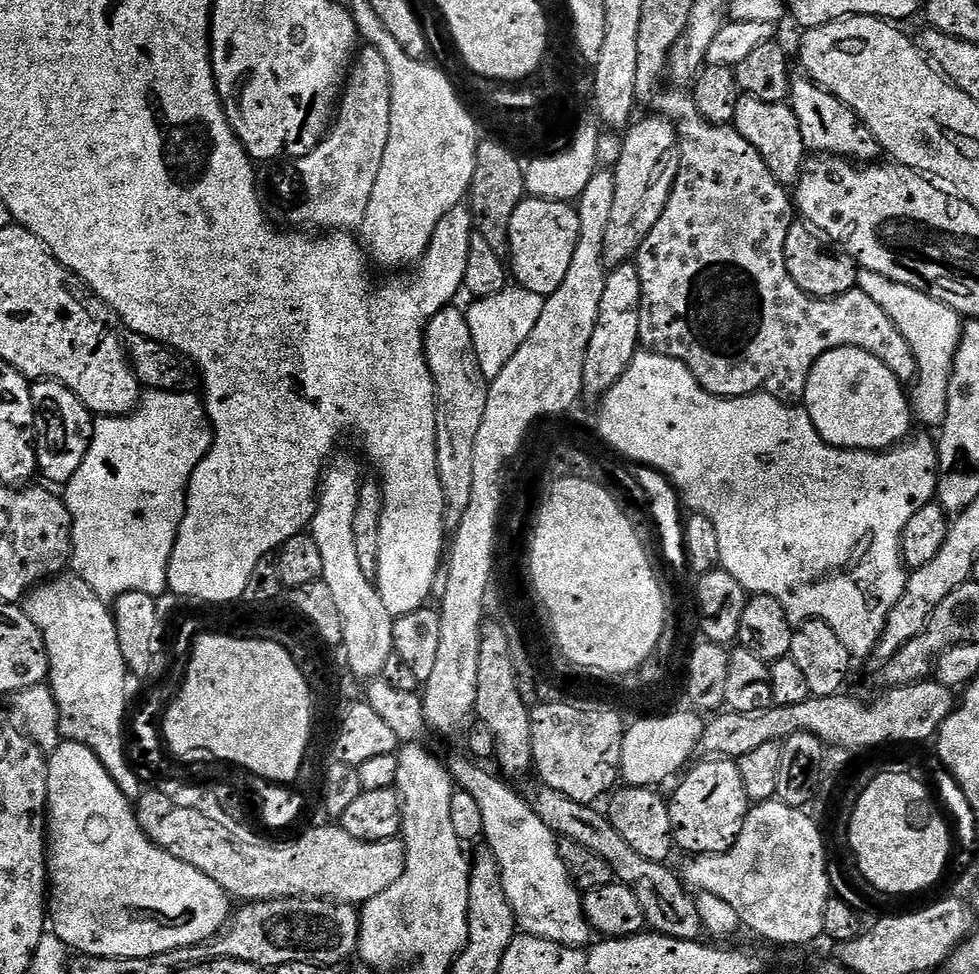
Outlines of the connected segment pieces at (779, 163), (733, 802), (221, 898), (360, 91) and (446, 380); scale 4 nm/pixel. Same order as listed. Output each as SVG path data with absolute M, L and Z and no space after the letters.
M744 96L738 102L738 114L734 126L762 154L770 174L785 186L795 185L806 163L806 149L802 142L802 126L798 126L798 118L794 110L787 104L771 104L770 102L758 102L758 98Z
M708 758L703 762L705 764L689 767L683 773L684 781L668 800L675 847L679 851L681 848L684 852L692 852L688 854L693 857L717 856L731 850L742 834L750 807L746 786L742 786L740 765L735 759Z
M64 740L48 756L48 814L46 831L50 851L48 853L48 883L50 885L50 932L57 936L73 953L82 956L101 956L102 958L150 958L154 954L166 954L170 950L178 950L182 946L194 946L212 939L227 925L230 919L227 892L214 882L202 870L174 858L164 848L159 848L140 828L133 801L127 800L111 778L106 766L92 749L76 741Z
M364 46L359 49L354 63L349 71L347 81L342 89L342 95L338 101L338 111L334 116L334 123L330 131L321 140L318 147L309 152L306 156L295 157L288 168L288 173L284 176L284 189L280 196L284 199L284 220L296 230L312 230L308 228L321 228L321 233L332 234L337 230L356 230L364 223L366 218L366 206L370 206L370 193L374 190L374 182L378 182L378 170L382 167L382 154L386 154L386 142L390 138L390 70L386 70L386 61L378 50Z
M449 306L438 310L434 318L424 327L424 357L428 363L430 374L436 383L436 429L438 430L438 470L444 487L444 503L446 505L446 524L455 530L460 525L466 506L470 506L470 493L474 487L474 442L478 438L478 430L482 427L482 414L486 414L486 398L489 381L482 374L482 366L478 362L478 354L474 350L474 338L470 338L470 322L463 307Z

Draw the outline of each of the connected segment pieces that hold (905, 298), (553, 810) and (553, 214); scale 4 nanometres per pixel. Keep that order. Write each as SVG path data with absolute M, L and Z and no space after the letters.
M877 272L859 273L859 291L870 294L882 310L902 330L903 337L911 344L918 362L919 374L910 390L910 407L915 421L933 430L943 427L949 398L950 374L953 360L957 354L963 332L963 321L959 312L950 306L938 302L926 292L919 292L910 286L902 286L893 280L887 280Z
M534 782L528 789L523 789L522 795L530 810L534 810L534 814L538 814L538 818L542 818L542 822L546 822L546 826L550 826L557 837L578 842L586 846L586 850L594 850L598 858L612 867L613 877L634 890L634 895L642 906L644 923L651 931L679 940L701 939L704 922L696 905L697 897L689 891L677 873L675 876L668 869L667 863L659 864L650 858L642 858L638 850L631 848L626 838L622 838L622 834L618 834L618 830L608 821L607 815L601 809L599 812L599 807L579 804L561 791L551 789L541 782Z
M525 198L510 218L510 272L521 288L547 298L562 286L570 262L574 258L574 246L578 246L580 219L571 203Z

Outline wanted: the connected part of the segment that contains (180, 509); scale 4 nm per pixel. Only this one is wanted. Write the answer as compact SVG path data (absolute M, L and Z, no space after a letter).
M145 391L140 397L140 404L129 416L101 416L92 425L92 441L90 450L78 466L74 478L70 478L62 492L62 499L68 505L68 513L72 519L72 554L70 568L80 576L87 586L98 594L98 598L113 602L127 592L142 591L155 598L162 597L168 588L168 563L172 560L172 551L176 545L176 535L184 520L184 504L188 501L188 483L202 458L208 456L212 449L212 423L208 420L208 412L204 409L204 401L195 391L191 392L153 392Z

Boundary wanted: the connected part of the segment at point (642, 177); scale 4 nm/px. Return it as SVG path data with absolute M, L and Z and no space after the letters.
M659 114L651 115L645 120L637 119L623 133L624 149L614 167L614 206L610 210L604 243L604 262L612 270L635 257L650 230L654 230L654 222L662 218L662 210L666 210L666 202L678 178L680 135L671 120Z

